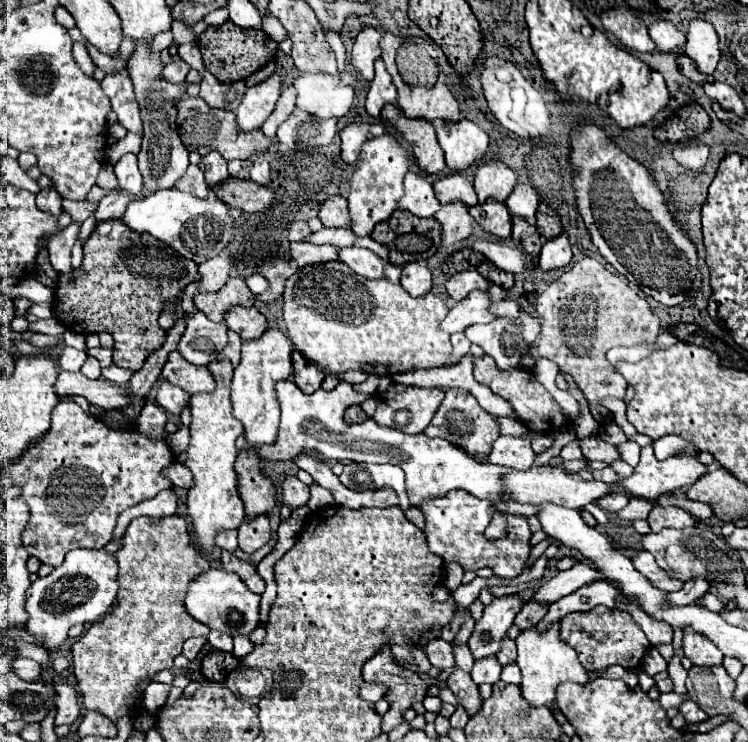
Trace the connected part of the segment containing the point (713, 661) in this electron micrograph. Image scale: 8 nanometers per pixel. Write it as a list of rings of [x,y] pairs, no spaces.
[[[694,629],[684,631],[682,647],[684,647],[684,655],[694,665],[718,665],[722,663],[722,657],[724,657],[708,637],[702,637],[702,633],[694,633]]]

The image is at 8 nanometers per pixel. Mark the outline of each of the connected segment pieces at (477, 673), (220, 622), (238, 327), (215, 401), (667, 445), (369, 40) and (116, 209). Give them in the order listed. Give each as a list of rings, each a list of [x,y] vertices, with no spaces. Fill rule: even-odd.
[[[484,657],[482,661],[474,661],[474,669],[472,669],[472,679],[476,685],[480,683],[496,683],[500,679],[500,671],[502,665],[498,663],[496,657]]]
[[[216,567],[194,579],[186,593],[186,611],[210,629],[218,629],[230,637],[248,635],[258,625],[258,603],[260,595],[252,593],[240,577]]]
[[[232,307],[224,321],[228,329],[242,337],[242,341],[254,341],[268,329],[264,315],[256,307]]]
[[[214,361],[208,365],[216,379],[216,389],[212,393],[196,393],[190,397],[192,423],[190,423],[190,445],[186,449],[186,467],[192,471],[194,485],[188,489],[188,513],[194,525],[196,541],[200,549],[214,557],[214,537],[218,529],[238,529],[244,519],[244,503],[236,489],[234,459],[238,455],[236,439],[244,433],[242,423],[232,415],[230,401],[230,381],[232,365],[230,361]]]
[[[666,435],[666,437],[660,437],[654,441],[654,451],[656,451],[656,459],[668,459],[668,457],[674,457],[676,453],[684,451],[684,449],[694,449],[692,443],[686,443],[682,437],[676,437],[676,435]]]
[[[364,27],[352,47],[352,65],[362,73],[366,81],[374,79],[374,61],[380,57],[380,31],[374,27]]]
[[[124,189],[110,191],[106,197],[100,199],[100,205],[96,209],[96,221],[108,221],[108,219],[122,217],[122,213],[126,211],[128,201],[138,201],[142,197],[144,197],[144,193],[132,195],[132,193],[126,193]]]

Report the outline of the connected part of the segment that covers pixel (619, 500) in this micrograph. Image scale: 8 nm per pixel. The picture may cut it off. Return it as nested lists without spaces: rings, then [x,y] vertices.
[[[608,493],[606,497],[598,499],[598,505],[608,513],[616,513],[628,505],[628,499],[630,499],[628,493]]]

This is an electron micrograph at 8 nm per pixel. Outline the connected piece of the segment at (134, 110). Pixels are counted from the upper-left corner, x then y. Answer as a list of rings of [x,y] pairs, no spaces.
[[[120,71],[118,75],[106,75],[106,79],[102,81],[102,89],[110,99],[112,111],[118,115],[120,125],[132,133],[142,133],[140,107],[134,99],[134,89],[128,71]]]

